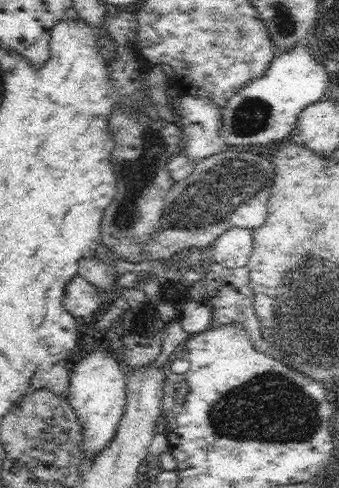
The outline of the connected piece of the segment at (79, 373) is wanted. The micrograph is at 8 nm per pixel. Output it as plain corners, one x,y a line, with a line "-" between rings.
101,344
95,351
88,353
76,363
71,372
69,389
65,396
82,427
81,449
89,462
108,447
116,437
120,420
125,412
127,374
107,348
102,350

